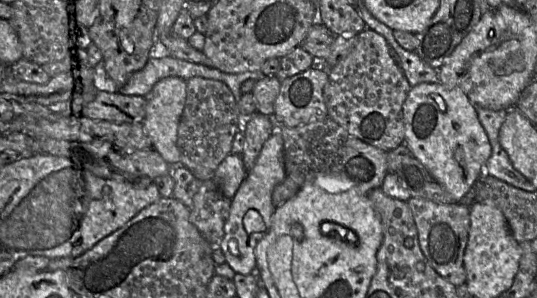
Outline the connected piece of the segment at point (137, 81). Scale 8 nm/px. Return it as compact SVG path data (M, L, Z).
M167 55L161 58L150 58L141 70L130 76L126 84L118 92L123 95L145 97L150 93L156 83L164 78L173 76L180 77L185 81L193 77L219 80L230 88L238 107L242 96L242 84L248 79L258 81L265 77L261 71L230 74L206 65Z

